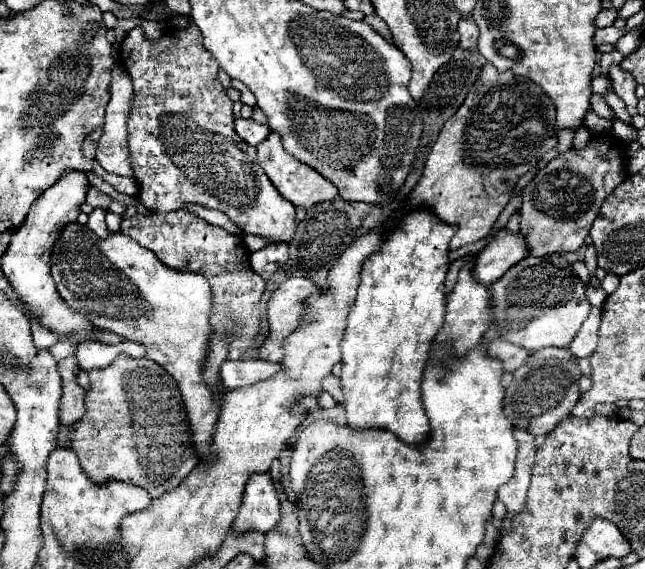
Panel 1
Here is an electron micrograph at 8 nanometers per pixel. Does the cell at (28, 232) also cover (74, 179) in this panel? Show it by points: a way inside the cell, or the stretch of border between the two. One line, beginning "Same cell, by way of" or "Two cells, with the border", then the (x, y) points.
Same cell, by way of (49, 205)

